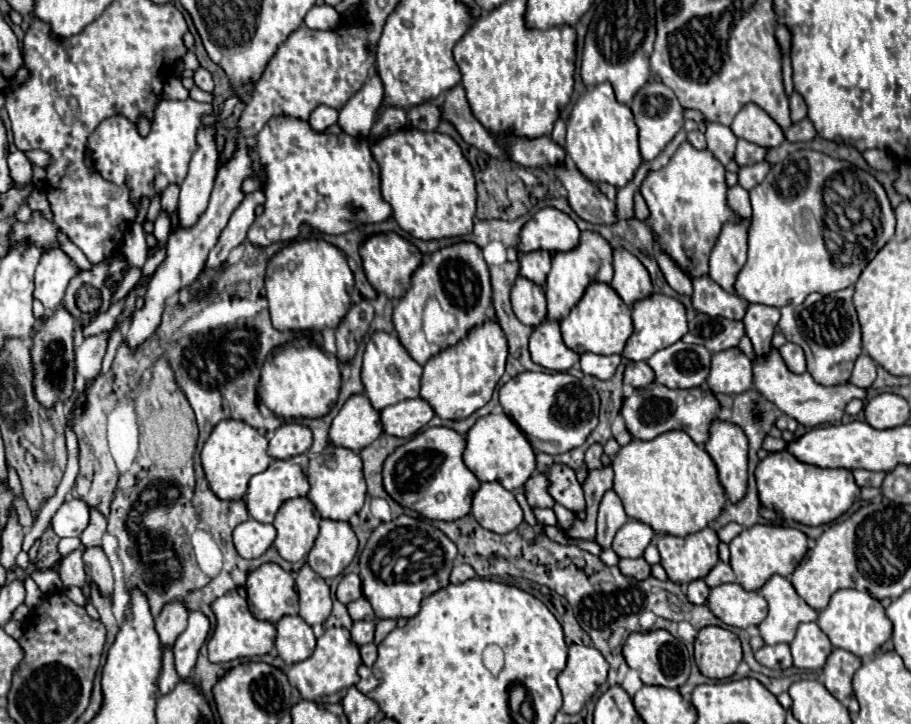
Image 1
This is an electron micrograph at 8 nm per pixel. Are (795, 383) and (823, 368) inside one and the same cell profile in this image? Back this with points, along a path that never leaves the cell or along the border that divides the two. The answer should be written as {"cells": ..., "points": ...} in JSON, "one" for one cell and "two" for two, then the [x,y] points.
{"cells":"two","points":[[807,373],[810,373],[812,375],[812,378],[814,378],[814,380],[818,384],[821,384],[822,386],[830,387],[849,383]]}

